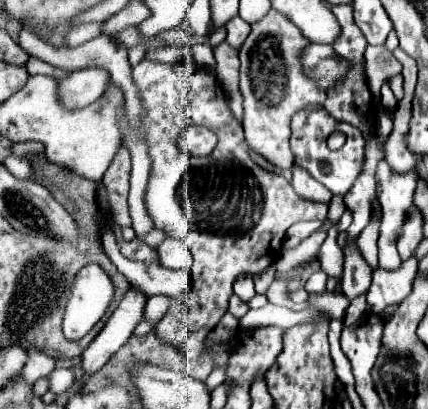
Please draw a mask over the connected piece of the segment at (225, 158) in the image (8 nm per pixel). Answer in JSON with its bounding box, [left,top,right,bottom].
[133,59,327,359]

